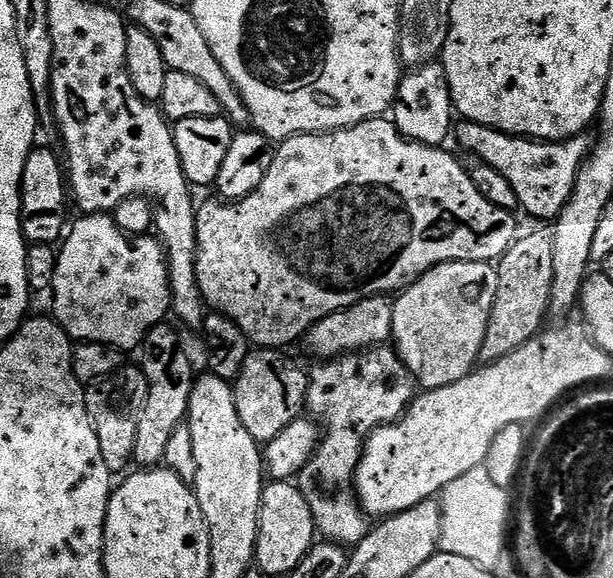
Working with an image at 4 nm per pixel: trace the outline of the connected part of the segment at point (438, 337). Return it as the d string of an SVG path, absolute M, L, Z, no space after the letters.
M454 260L431 268L398 293L391 331L393 347L424 389L455 384L480 363L479 351L497 298L498 277L494 263Z

